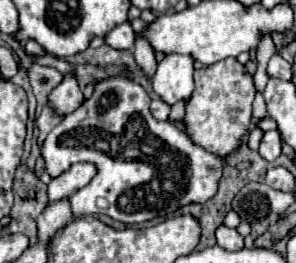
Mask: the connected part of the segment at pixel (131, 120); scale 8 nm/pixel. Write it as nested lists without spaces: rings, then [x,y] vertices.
[[[128,75],[100,81],[94,97],[86,99],[70,117],[64,117],[40,147],[40,157],[50,177],[62,175],[78,161],[98,165],[98,177],[70,197],[74,217],[108,215],[134,225],[170,215],[180,205],[204,203],[218,189],[222,175],[218,161],[204,149],[198,149],[176,125],[154,119],[148,111],[148,97],[132,99],[132,93],[146,91]]]

